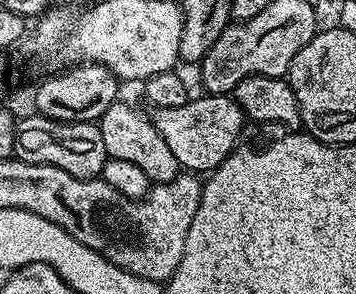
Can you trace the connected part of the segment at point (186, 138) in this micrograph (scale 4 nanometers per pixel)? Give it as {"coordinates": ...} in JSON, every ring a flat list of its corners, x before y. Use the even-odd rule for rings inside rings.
{"coordinates":[[200,94,197,100,190,98,182,106,155,109,151,117,158,134,166,138,166,146,178,158,181,169,192,174,210,174,229,154,237,151,240,131,246,125,243,110,228,94]]}

